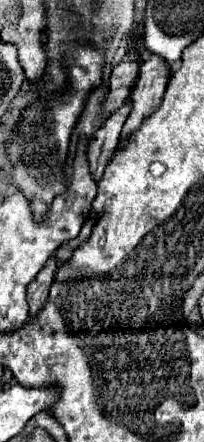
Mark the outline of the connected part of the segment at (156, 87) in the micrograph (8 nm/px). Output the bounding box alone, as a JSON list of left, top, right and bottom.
[119,56,169,148]

